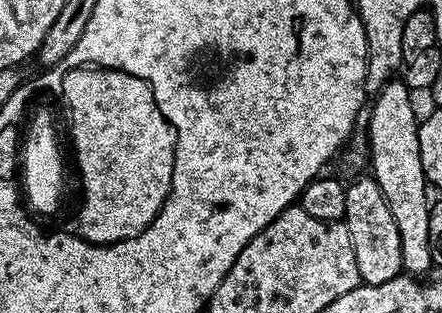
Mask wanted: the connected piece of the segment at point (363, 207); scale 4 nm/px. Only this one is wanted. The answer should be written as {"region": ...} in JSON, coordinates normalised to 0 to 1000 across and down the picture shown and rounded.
{"region":[[[837,559],[790,581],[783,591],[778,661],[778,703],[787,751],[796,751],[796,802],[805,802],[805,853],[814,853],[817,907],[857,911],[903,885],[912,869],[905,738],[896,725],[896,700],[887,700],[887,661],[878,661],[878,636],[869,636],[869,610],[860,610],[860,585],[851,585]]]}

